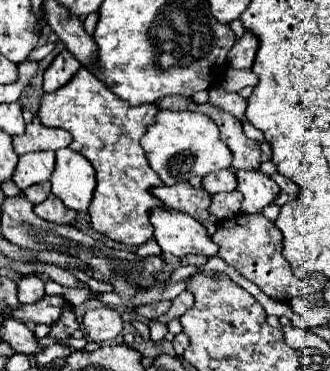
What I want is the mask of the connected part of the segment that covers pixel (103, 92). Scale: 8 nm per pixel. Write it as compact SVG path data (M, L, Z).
M84 66L68 84L54 92L44 92L40 98L40 122L48 128L56 126L68 130L74 138L70 148L86 156L96 170L98 186L88 210L92 228L112 240L132 246L140 246L152 238L150 212L156 206L164 206L148 192L152 186L162 186L162 180L148 166L140 146L140 138L144 136L146 126L154 122L156 114L156 104L130 106L122 98L116 98L116 94L112 94L112 90Z

